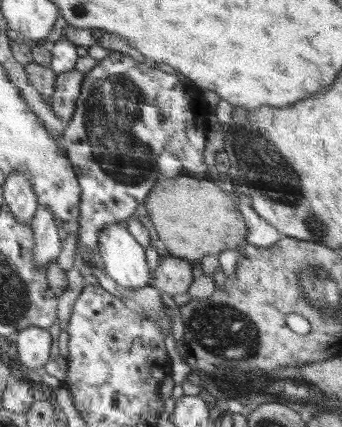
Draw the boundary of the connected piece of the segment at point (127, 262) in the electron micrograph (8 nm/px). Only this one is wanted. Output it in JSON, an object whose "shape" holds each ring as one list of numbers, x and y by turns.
{"shape":[[130,219,102,231,99,251,105,269,122,287,140,289,151,285,152,269,146,257,148,249,134,237]]}

